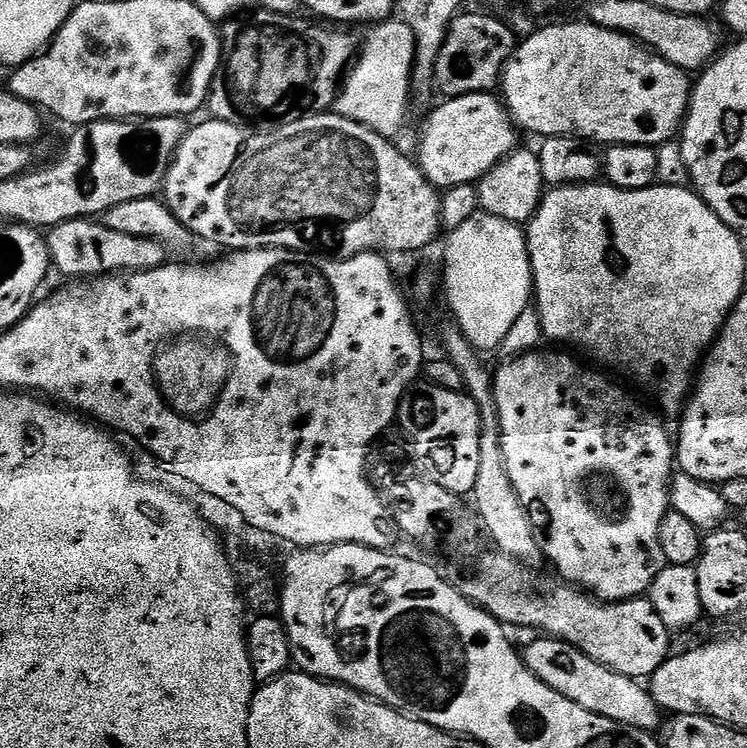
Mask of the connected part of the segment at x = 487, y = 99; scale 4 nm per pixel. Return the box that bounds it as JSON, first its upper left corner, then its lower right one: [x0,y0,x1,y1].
[420,92,518,190]

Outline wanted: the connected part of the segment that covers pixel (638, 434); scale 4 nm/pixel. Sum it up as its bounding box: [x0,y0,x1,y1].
[492,350,730,602]

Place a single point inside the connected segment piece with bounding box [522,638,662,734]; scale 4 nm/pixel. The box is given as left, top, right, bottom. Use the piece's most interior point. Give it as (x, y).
(568, 671)

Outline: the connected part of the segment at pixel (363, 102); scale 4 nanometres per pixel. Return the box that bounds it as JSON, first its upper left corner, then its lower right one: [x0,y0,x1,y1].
[335,18,416,138]

